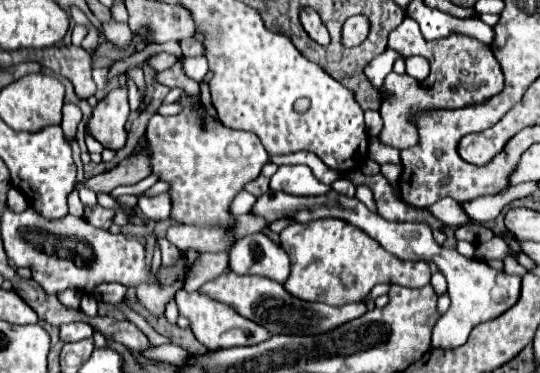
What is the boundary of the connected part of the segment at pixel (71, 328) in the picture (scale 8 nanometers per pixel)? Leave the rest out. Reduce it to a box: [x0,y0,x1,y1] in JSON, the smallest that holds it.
[61,322,93,342]

